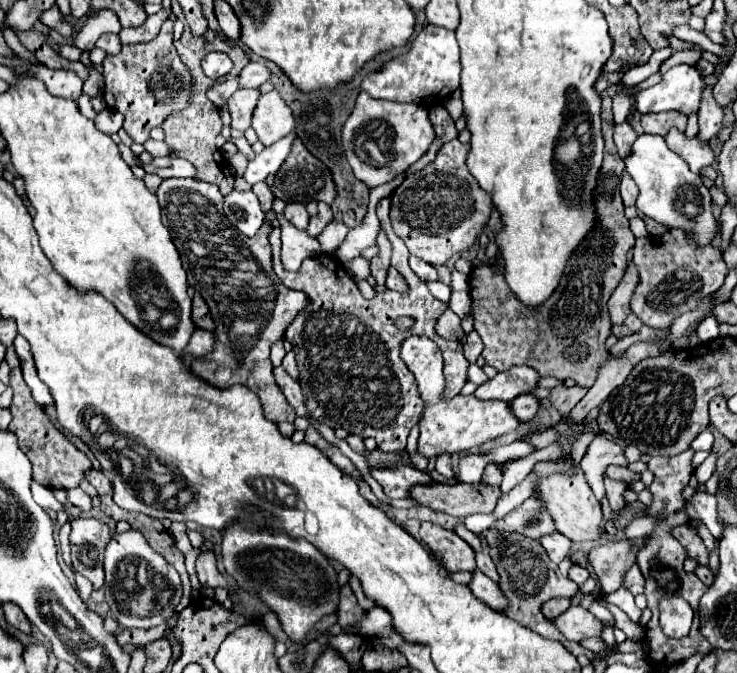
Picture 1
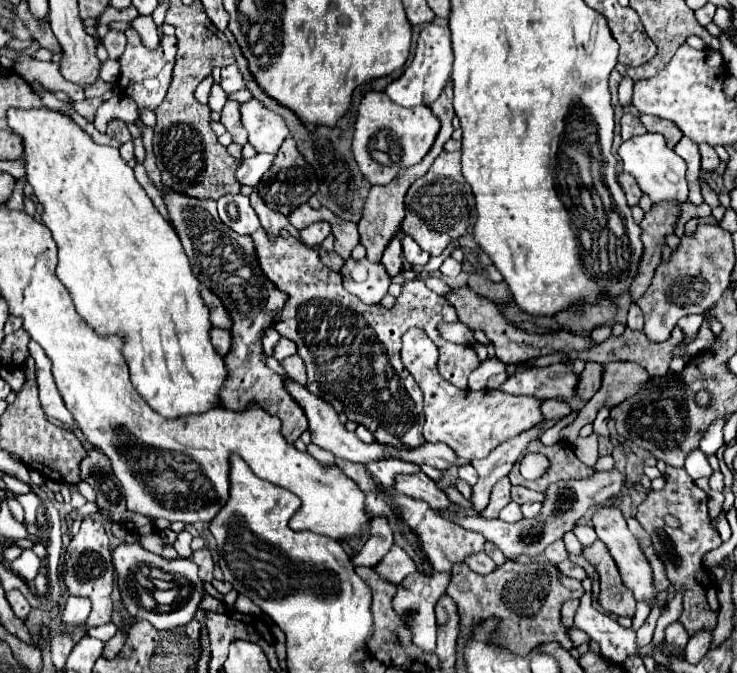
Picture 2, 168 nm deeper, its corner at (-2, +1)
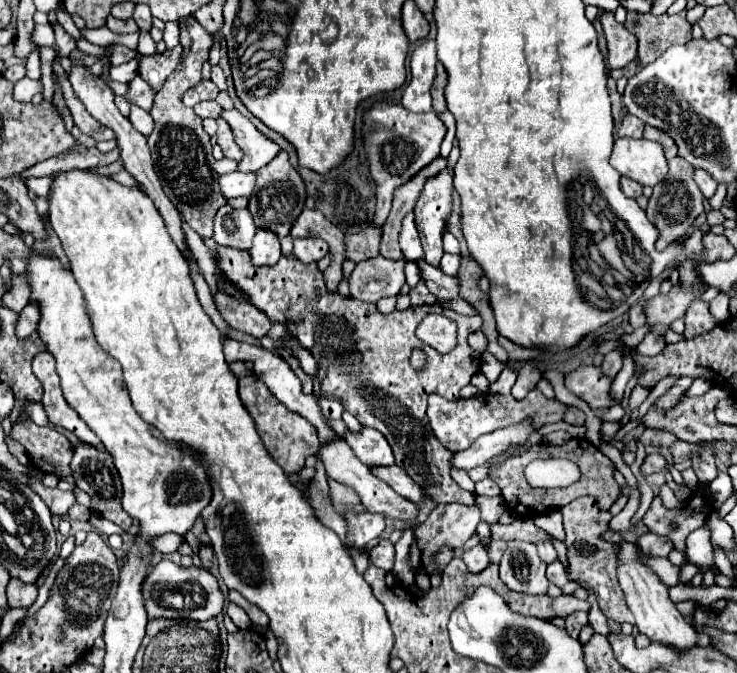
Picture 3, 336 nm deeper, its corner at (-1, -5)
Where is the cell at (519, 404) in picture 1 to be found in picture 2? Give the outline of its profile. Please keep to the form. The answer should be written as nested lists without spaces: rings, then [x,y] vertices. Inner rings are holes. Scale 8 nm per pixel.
[[[548,399],[542,405],[542,413],[546,419],[562,419],[566,415],[572,413],[572,407],[566,401],[558,401],[558,399]]]

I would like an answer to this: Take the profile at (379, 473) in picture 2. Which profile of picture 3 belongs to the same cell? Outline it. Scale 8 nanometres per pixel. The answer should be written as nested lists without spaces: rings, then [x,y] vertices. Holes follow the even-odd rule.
[[[365,427],[361,433],[347,433],[345,435],[347,445],[353,449],[357,459],[365,463],[367,467],[391,467],[395,465],[395,457],[391,447],[387,445],[385,437],[375,431]]]

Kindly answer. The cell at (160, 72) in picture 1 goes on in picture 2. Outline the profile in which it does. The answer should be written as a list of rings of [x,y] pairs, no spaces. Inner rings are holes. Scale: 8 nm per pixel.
[[[128,29],[126,37],[128,37],[128,45],[126,45],[124,55],[120,57],[122,73],[120,73],[120,79],[118,79],[118,89],[120,89],[120,93],[132,97],[138,103],[140,109],[142,107],[156,109],[162,103],[162,99],[166,97],[168,85],[170,85],[170,79],[172,79],[172,67],[174,67],[174,61],[176,61],[174,59],[176,57],[176,37],[164,37],[156,51],[146,49],[134,29]]]

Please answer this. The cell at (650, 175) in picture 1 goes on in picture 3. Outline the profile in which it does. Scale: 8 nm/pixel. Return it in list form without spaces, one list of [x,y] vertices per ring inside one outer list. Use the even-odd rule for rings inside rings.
[[[619,137],[611,153],[611,165],[623,177],[649,187],[659,185],[669,171],[663,147],[649,139]]]

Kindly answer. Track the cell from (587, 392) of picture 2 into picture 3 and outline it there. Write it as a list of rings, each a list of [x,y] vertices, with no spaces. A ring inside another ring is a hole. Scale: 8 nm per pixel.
[[[611,351],[611,353],[605,355],[605,359],[603,359],[603,363],[601,363],[601,371],[603,371],[603,375],[607,375],[607,377],[613,379],[613,377],[619,373],[621,365],[623,365],[623,357],[621,357],[621,353]]]

